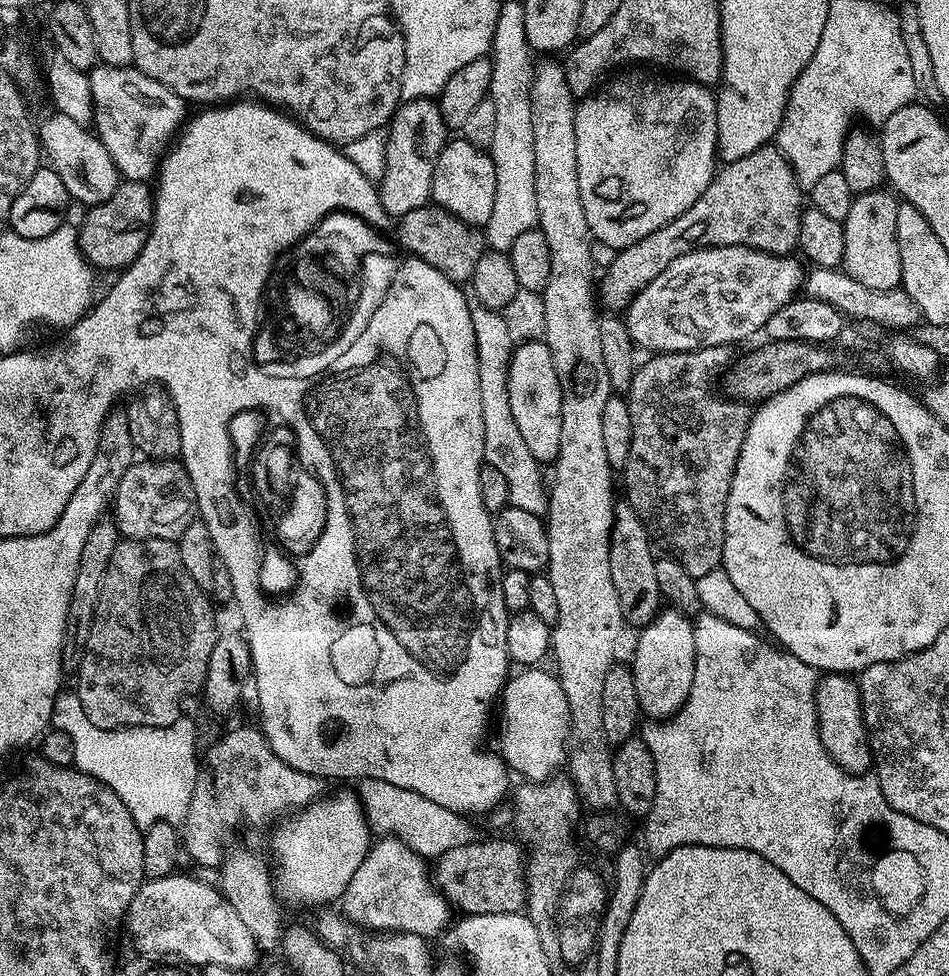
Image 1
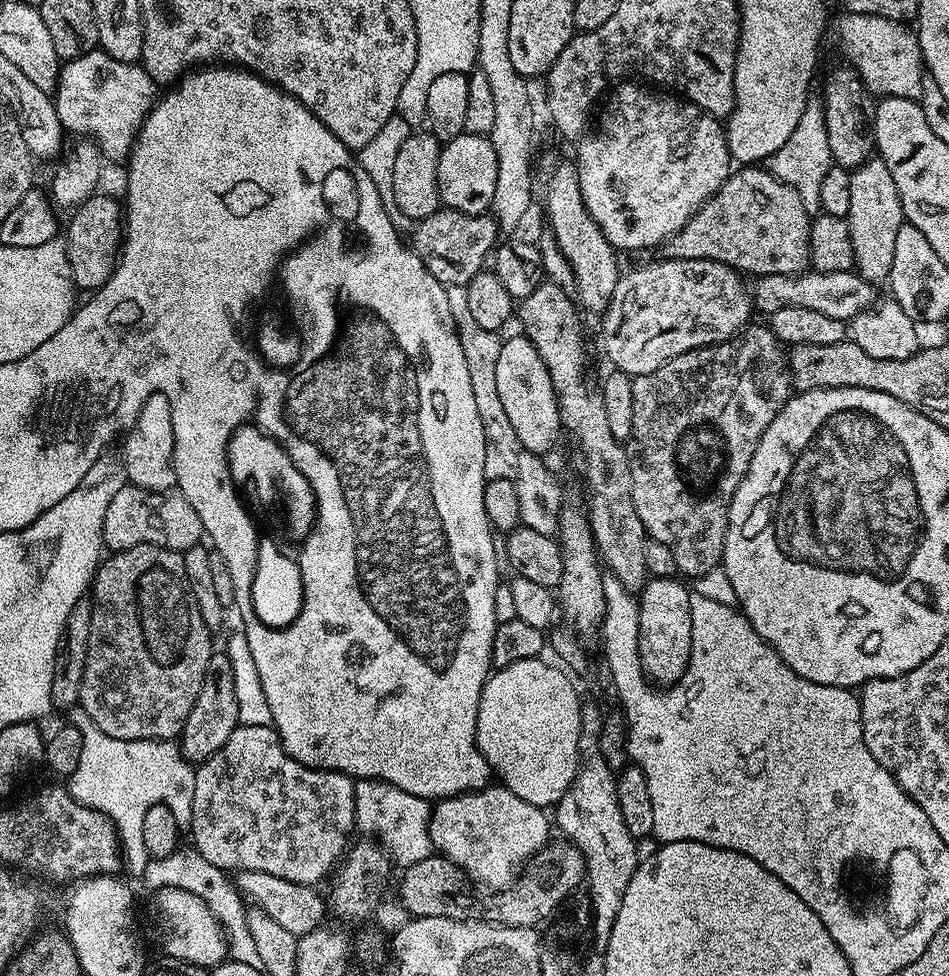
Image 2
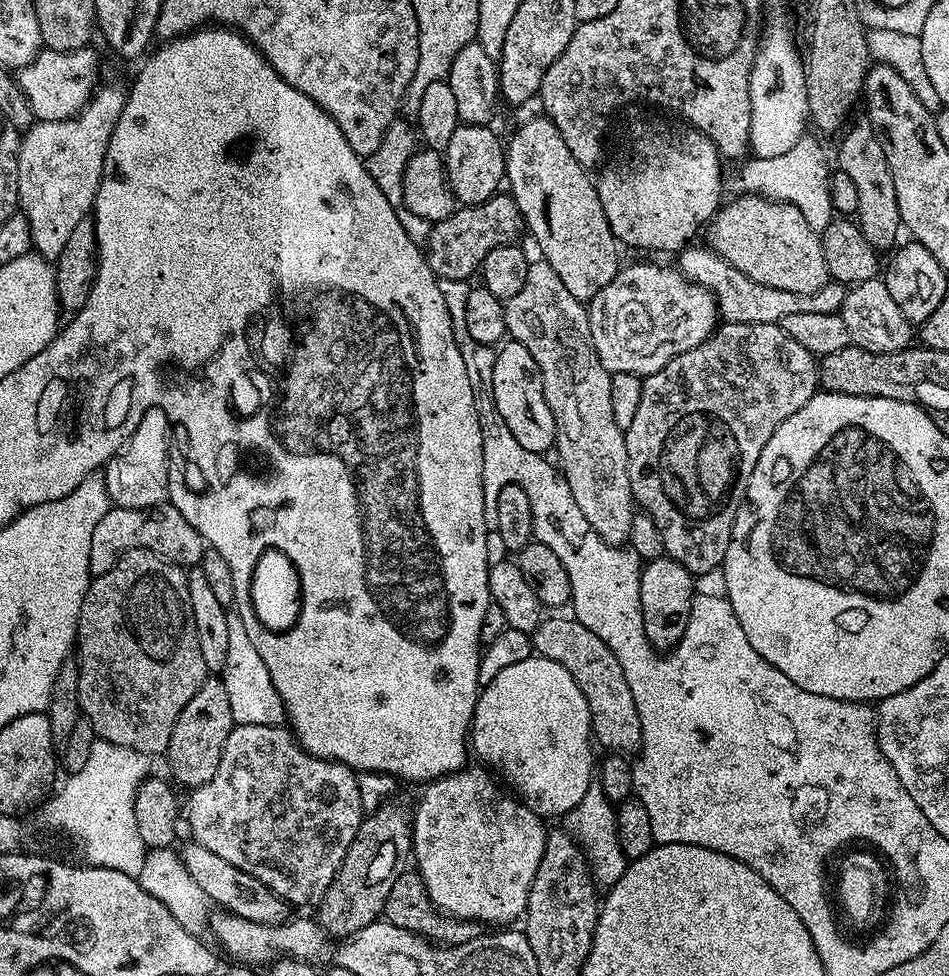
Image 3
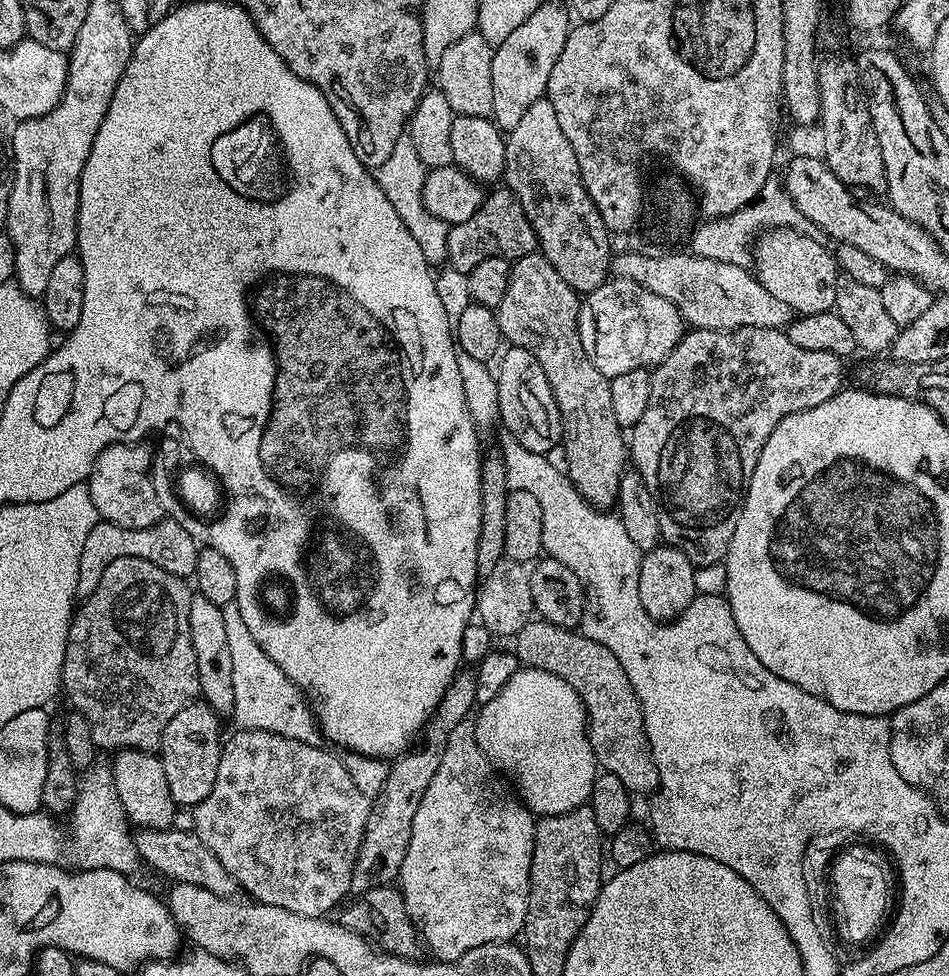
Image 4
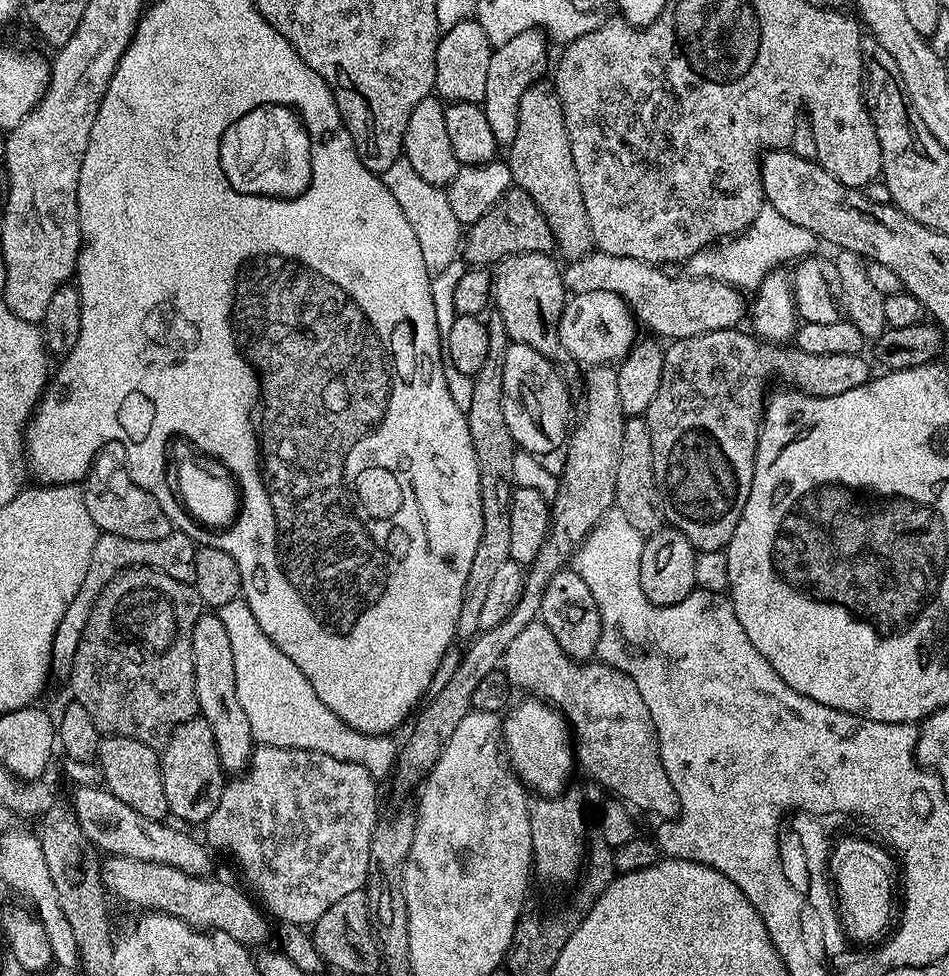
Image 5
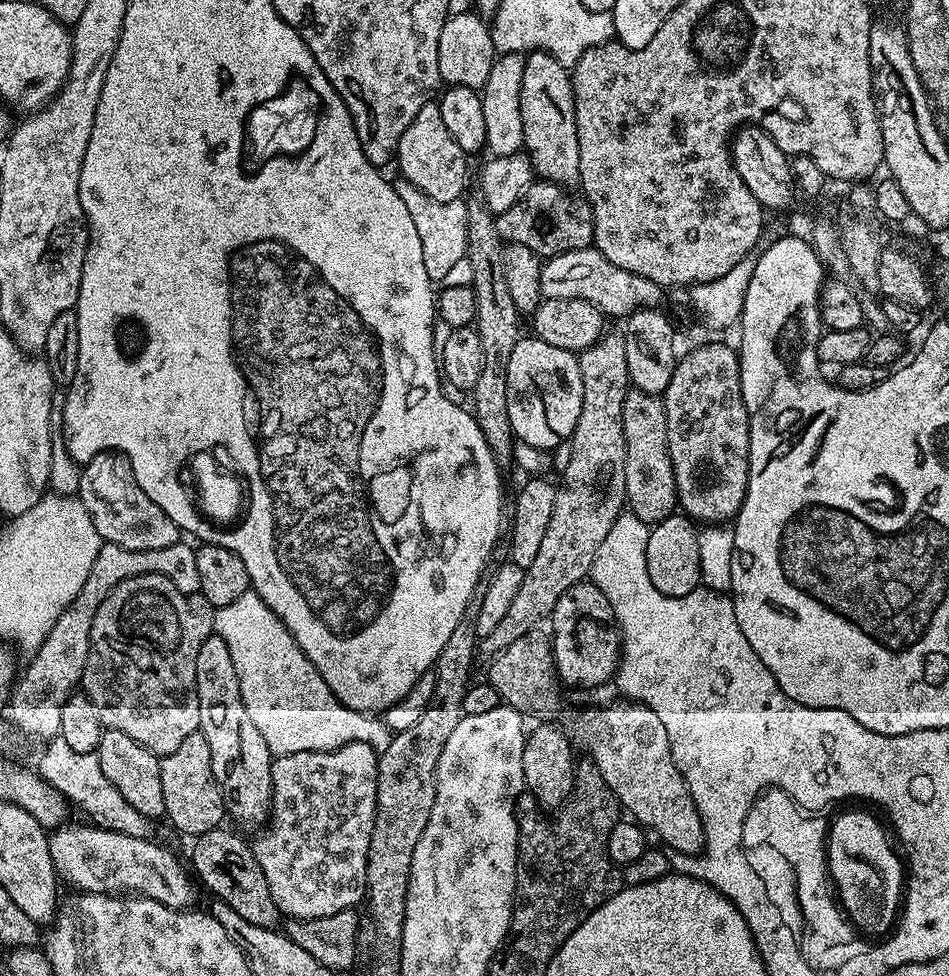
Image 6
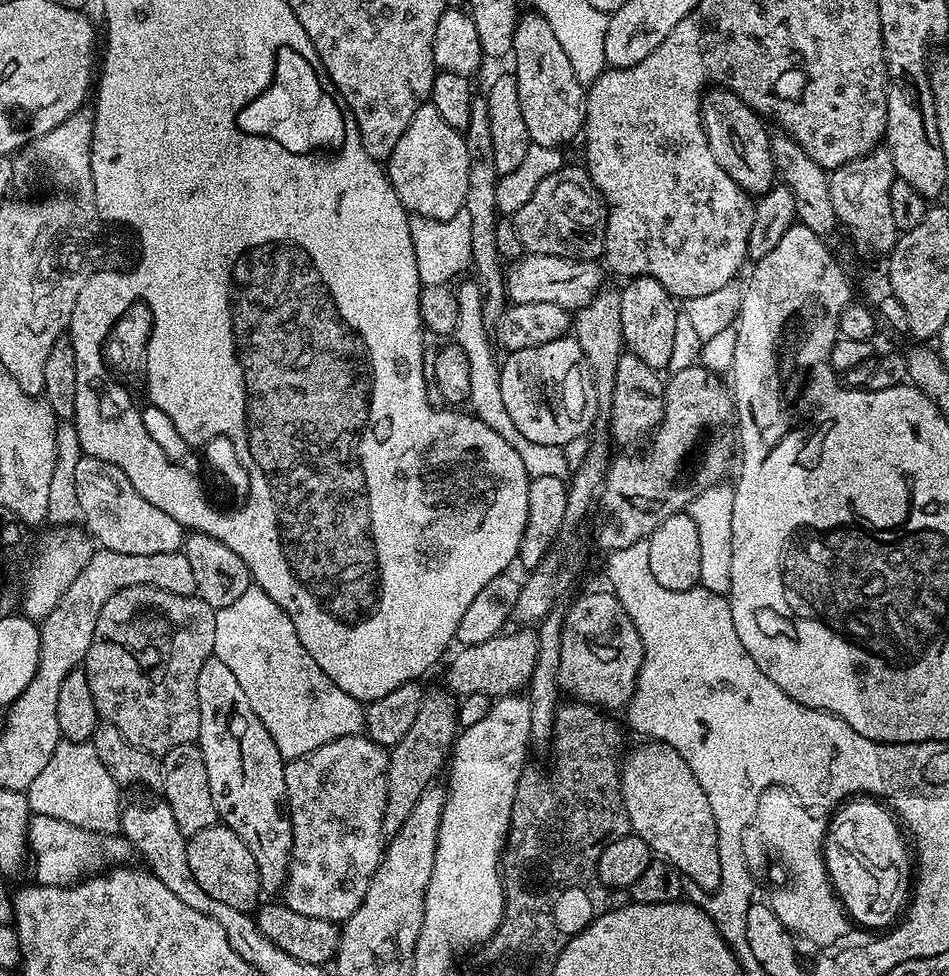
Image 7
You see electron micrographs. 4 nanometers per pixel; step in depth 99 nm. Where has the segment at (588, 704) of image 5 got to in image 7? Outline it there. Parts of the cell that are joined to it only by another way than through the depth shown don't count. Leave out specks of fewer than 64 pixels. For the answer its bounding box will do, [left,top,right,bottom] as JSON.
[447,626,720,889]

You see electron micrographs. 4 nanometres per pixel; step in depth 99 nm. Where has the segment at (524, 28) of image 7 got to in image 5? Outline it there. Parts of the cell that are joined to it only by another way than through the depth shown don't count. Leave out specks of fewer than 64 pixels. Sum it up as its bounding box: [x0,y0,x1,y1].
[506,78,593,261]

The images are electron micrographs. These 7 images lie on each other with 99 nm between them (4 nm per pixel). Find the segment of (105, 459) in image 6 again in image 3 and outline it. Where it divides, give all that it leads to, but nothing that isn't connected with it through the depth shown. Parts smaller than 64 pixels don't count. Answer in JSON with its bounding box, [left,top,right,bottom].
[103,408,170,508]

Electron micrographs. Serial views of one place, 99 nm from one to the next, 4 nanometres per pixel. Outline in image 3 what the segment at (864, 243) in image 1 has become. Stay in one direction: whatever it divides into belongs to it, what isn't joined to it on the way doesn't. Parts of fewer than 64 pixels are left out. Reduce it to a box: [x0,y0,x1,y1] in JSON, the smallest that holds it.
[836,122,902,250]

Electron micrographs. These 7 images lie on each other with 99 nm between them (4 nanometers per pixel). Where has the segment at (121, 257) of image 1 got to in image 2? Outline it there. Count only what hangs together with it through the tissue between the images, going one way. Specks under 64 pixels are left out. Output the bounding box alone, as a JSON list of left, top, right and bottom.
[62,194,122,290]

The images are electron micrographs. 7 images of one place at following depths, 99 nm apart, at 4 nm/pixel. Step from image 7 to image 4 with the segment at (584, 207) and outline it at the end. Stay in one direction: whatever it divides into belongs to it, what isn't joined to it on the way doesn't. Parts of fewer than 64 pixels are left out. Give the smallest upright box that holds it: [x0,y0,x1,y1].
[447,186,538,272]

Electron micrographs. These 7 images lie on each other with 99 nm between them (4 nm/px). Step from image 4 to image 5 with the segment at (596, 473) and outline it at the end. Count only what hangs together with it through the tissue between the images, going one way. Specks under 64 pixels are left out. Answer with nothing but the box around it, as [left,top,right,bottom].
[493,252,568,362]

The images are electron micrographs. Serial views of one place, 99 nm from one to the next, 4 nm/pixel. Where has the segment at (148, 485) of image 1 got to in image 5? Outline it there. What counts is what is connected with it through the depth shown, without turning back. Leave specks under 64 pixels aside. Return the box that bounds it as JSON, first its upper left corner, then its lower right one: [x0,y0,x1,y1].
[52,530,197,678]

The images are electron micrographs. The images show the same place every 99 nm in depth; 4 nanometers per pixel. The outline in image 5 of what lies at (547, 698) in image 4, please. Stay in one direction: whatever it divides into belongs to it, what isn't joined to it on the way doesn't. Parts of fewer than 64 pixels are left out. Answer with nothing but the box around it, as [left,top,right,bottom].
[502,698,576,796]

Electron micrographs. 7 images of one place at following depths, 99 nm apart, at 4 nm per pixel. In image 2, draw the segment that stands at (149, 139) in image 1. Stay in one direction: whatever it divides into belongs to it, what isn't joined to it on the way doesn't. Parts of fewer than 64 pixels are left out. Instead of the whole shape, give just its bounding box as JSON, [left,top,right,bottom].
[54,50,158,161]

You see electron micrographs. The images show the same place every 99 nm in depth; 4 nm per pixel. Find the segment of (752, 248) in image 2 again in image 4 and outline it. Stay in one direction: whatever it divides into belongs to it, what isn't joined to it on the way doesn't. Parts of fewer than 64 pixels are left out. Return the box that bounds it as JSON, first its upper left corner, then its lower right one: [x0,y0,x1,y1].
[754,228,841,314]

